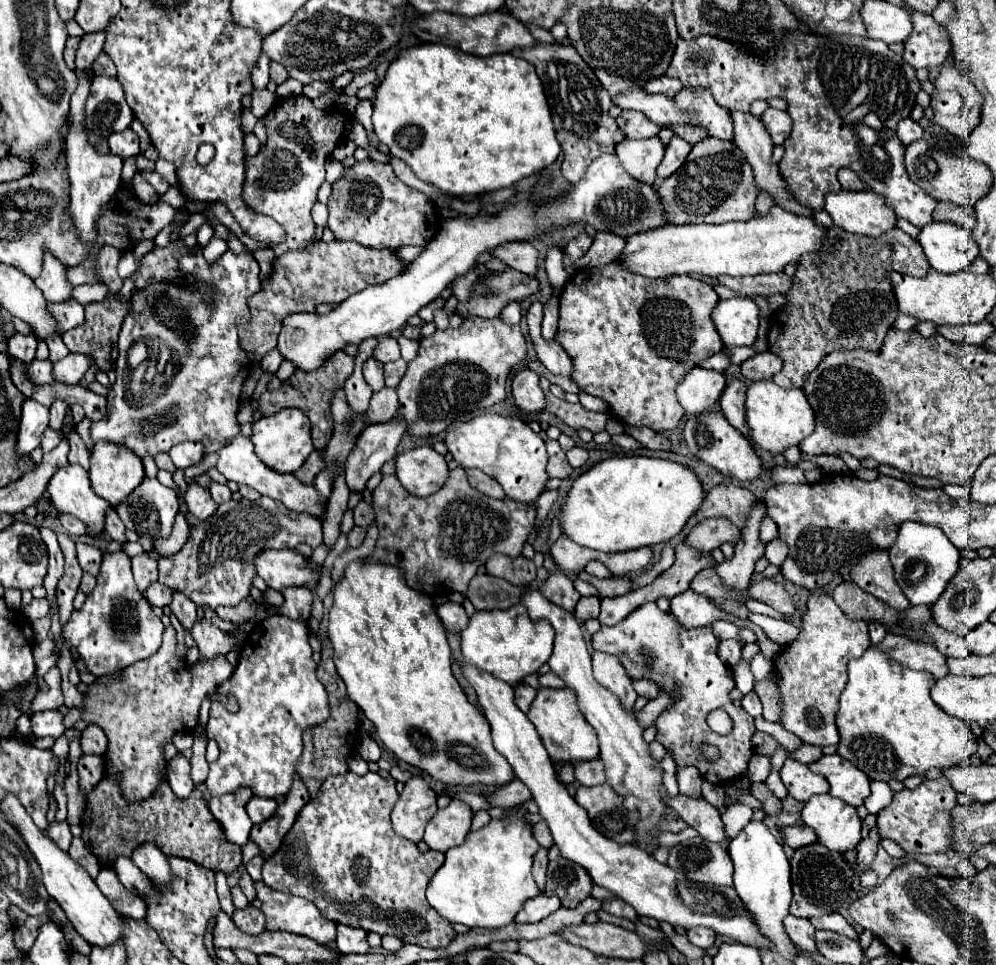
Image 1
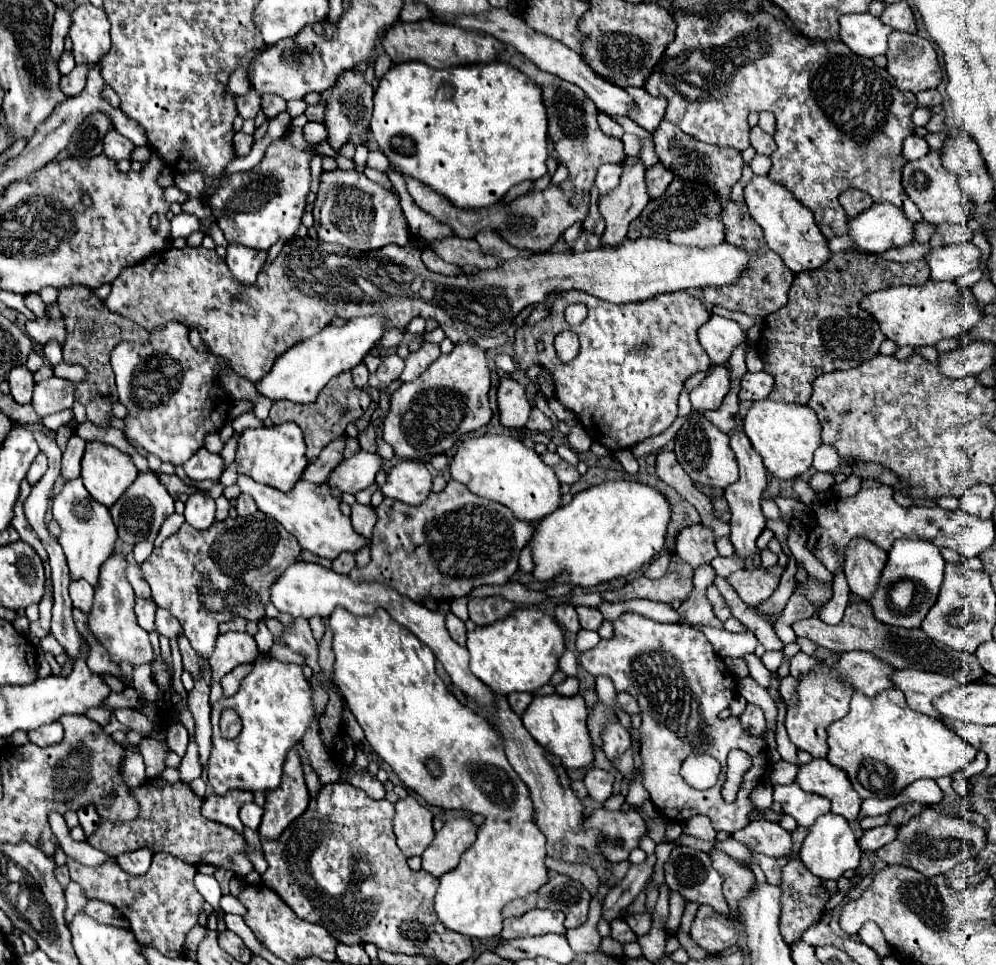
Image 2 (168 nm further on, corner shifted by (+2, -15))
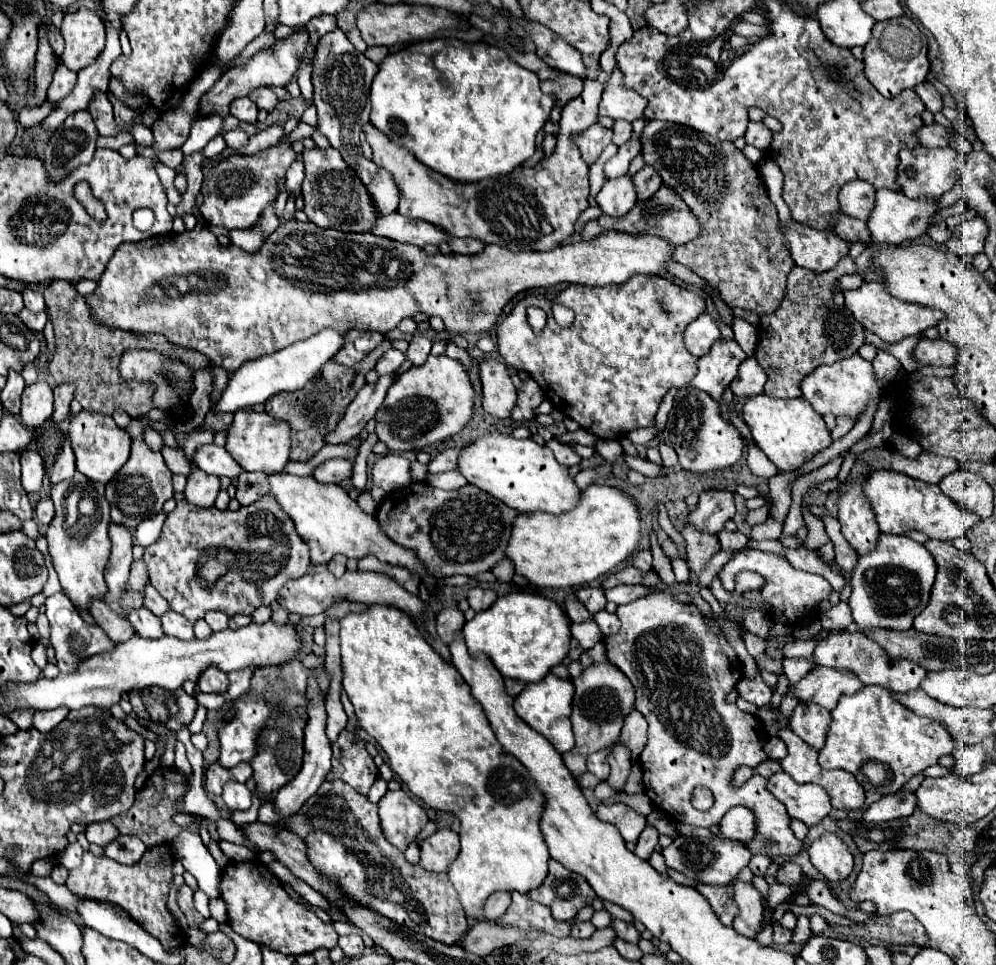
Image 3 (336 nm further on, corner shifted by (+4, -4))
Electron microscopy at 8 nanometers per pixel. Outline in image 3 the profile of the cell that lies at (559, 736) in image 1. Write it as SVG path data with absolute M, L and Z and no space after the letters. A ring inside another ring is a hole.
M548 673L542 681L538 683L528 683L524 687L524 693L514 699L514 709L522 721L526 721L534 731L544 735L558 753L566 753L568 749L574 747L574 733L572 733L572 723L570 723L570 713L572 713L572 695L574 695L574 685L569 678L563 679Z

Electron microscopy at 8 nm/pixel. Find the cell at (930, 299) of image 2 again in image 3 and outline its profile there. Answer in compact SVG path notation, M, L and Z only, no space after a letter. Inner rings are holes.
M876 281L864 283L860 289L854 289L854 291L844 291L844 299L846 299L846 307L852 311L856 321L860 321L868 331L872 331L874 335L878 335L880 339L884 339L888 343L898 343L906 337L920 335L928 327L934 327L940 319L944 319L942 311L934 311L930 307L922 307L922 305L892 299L884 291L884 285L876 283Z

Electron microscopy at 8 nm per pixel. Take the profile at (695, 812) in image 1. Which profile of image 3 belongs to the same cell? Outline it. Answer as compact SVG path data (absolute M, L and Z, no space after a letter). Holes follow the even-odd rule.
M734 881L734 887L734 901L740 909L738 917L734 919L734 929L744 937L754 939L762 927L762 897L754 885Z

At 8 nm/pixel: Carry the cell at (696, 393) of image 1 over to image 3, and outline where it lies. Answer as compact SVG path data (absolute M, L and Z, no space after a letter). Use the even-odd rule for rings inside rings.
M716 341L716 345L712 345L712 349L698 359L698 373L692 379L692 387L706 391L710 397L720 401L724 389L736 377L744 359L746 353L736 341Z

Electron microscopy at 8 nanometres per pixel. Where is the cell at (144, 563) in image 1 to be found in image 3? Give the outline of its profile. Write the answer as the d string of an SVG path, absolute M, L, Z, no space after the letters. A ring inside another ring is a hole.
M140 607L136 611L132 611L132 615L128 615L130 625L134 627L134 631L140 637L148 637L148 639L160 639L164 635L162 631L162 623L158 617L154 617L148 609Z

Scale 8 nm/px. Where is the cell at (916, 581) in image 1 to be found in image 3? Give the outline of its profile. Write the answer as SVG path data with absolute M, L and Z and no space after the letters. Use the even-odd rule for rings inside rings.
M880 533L876 549L872 549L872 553L866 553L864 557L858 557L856 567L852 571L852 595L848 605L852 609L854 623L860 631L912 629L912 621L928 605L934 577L936 563L932 555L924 549L924 545L912 541L906 535Z

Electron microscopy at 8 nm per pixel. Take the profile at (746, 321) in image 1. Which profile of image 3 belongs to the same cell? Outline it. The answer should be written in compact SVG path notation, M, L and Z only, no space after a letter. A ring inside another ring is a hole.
M708 313L694 319L684 331L684 345L694 357L706 355L716 339L720 339L720 331Z

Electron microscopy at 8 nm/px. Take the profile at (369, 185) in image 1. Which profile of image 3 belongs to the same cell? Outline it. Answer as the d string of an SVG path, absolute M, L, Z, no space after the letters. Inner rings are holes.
M304 149L302 161L306 167L306 177L302 181L302 197L304 197L304 213L318 227L334 227L350 233L366 233L376 215L372 199L368 191L360 185L360 179L352 173L352 169L342 161L336 149Z

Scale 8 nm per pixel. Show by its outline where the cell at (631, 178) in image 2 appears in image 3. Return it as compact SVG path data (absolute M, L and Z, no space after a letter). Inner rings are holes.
M628 175L618 179L606 179L604 187L596 195L596 203L604 215L624 217L636 205L636 191Z

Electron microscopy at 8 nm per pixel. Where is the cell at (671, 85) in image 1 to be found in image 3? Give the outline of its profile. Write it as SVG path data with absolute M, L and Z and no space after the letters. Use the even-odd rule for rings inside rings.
M614 69L608 85L604 87L602 101L600 101L600 115L612 117L612 119L624 119L628 123L644 117L644 107L648 101L644 101L642 95L638 95L632 89L622 87L622 73Z

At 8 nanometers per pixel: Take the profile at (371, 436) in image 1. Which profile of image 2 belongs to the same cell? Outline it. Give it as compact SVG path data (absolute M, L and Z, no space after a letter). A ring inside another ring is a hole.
M358 450L354 456L342 460L330 474L328 482L342 492L356 494L374 484L376 474L384 468L384 458L376 452Z

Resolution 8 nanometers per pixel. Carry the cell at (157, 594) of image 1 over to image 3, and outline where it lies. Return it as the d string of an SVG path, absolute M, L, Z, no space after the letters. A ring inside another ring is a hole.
M168 611L168 613L162 617L162 627L164 627L164 633L166 633L166 635L174 635L174 637L184 639L184 641L194 639L192 623L190 623L186 617L182 617L182 615L174 613L174 611Z

